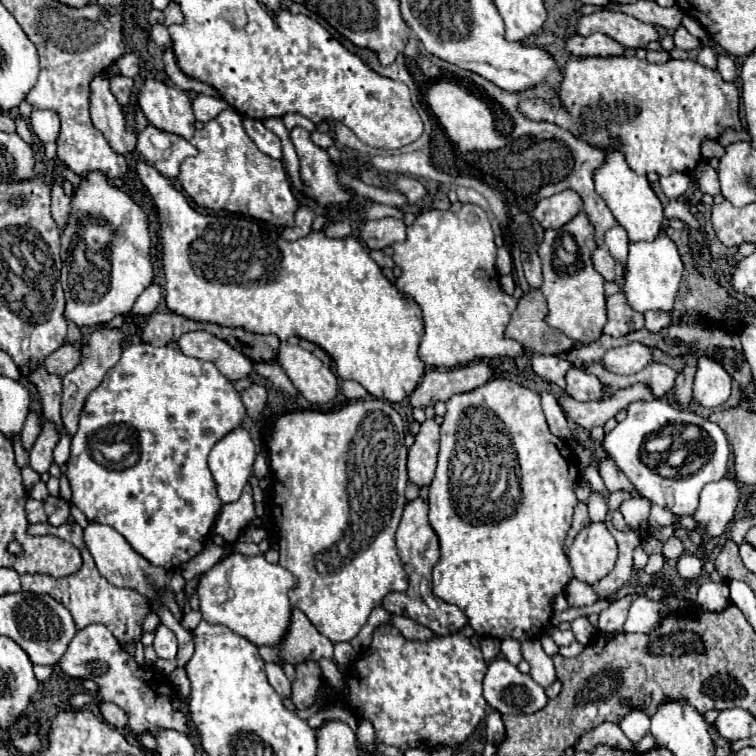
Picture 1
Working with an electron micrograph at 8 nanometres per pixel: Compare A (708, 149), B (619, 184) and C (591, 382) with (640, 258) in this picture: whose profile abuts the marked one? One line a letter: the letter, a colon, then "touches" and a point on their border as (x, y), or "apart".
A: apart
B: touches (646, 241)
C: apart

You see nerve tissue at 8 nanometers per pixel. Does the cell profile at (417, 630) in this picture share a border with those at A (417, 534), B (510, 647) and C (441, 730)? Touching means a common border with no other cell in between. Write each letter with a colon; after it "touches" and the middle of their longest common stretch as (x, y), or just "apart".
A: touches (415, 621)
B: apart
C: touches (406, 637)

